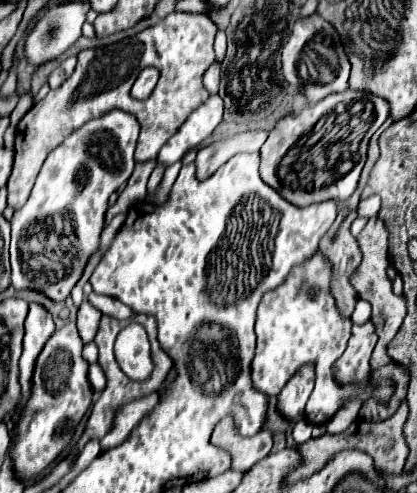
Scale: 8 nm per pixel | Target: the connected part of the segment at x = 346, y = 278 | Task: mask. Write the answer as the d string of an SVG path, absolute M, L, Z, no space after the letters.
M340 209L334 225L320 241L322 253L332 263L332 297L336 299L336 305L344 317L352 315L354 303L358 299L354 287L350 285L350 275L362 261L360 247L350 233L350 225L356 217L356 209Z

